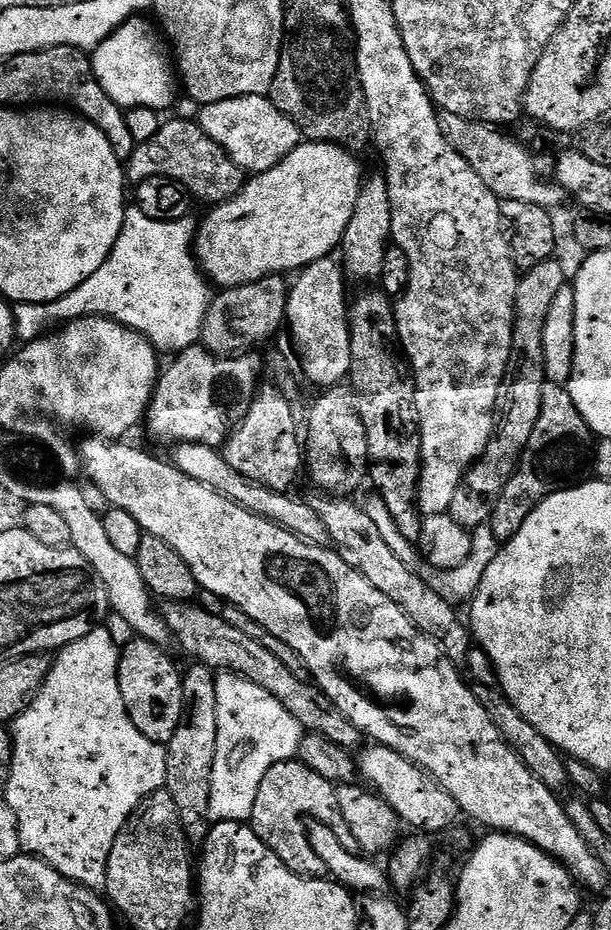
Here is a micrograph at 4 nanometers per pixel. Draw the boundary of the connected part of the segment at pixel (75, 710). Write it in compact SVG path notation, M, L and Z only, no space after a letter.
M97 626L90 630L90 634L86 634L86 638L78 638L78 642L73 644L67 644L64 648L59 649L55 653L54 659L52 660L52 669L50 674L46 678L46 682L42 686L42 690L38 690L38 694L34 698L34 702L27 710L20 715L19 718L13 720L10 725L10 731L12 733L12 773L8 775L8 786L6 789L6 799L10 810L14 810L14 818L18 818L18 834L20 835L20 846L21 849L27 855L36 856L39 860L44 860L52 869L58 874L62 874L66 878L70 878L74 883L82 885L84 888L91 888L93 890L104 890L106 889L106 866L110 862L110 850L114 846L114 838L118 838L118 834L126 826L126 822L136 813L137 806L146 799L150 794L161 791L164 788L164 779L166 778L166 758L168 757L168 749L165 745L155 744L150 738L146 738L142 734L142 730L138 730L138 726L134 726L134 722L130 718L130 714L126 710L126 702L122 702L122 690L118 686L118 666L120 665L120 654L121 649L118 645L115 645L111 641L110 634L107 632L104 626Z

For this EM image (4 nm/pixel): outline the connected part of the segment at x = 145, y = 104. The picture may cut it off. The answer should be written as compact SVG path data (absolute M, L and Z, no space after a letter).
M144 18L127 20L122 26L118 26L118 30L114 30L114 34L110 34L110 38L106 38L106 42L94 49L90 59L102 90L106 90L106 94L118 107L125 110L150 108L160 114L163 113L163 108L170 107L176 100L178 76L162 43L161 33L149 24Z

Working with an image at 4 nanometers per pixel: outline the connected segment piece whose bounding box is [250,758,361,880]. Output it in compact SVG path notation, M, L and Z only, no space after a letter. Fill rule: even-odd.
M298 758L278 762L277 765L270 767L258 788L250 826L254 834L262 838L264 845L274 854L278 854L282 866L286 866L286 870L298 874L303 880L323 880L328 876L326 862L322 862L322 858L314 854L314 846L310 846L306 818L330 826L330 830L334 830L338 842L342 842L346 850L361 851L354 834L346 824L342 810L339 809L336 791L337 785L310 770L310 766L306 766ZM316 792L327 792L329 801L323 804Z

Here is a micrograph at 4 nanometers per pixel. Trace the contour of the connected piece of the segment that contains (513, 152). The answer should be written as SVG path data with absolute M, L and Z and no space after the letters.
M440 112L439 118L442 134L446 134L450 146L454 146L454 150L458 150L458 154L462 154L462 158L466 158L470 166L474 166L474 174L478 174L478 178L482 178L482 182L490 186L490 190L500 201L530 202L534 206L556 210L566 200L566 193L559 184L537 177L533 153L528 153L510 137L503 136L500 133L503 131L480 124L477 120L458 118L458 114L449 112Z

